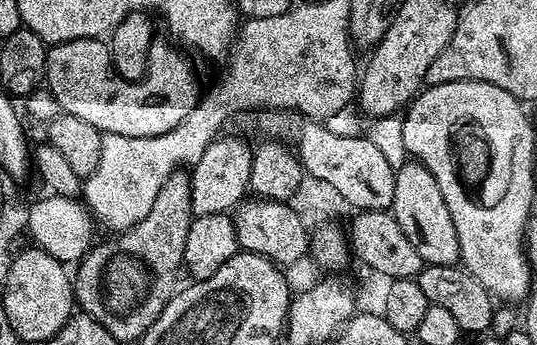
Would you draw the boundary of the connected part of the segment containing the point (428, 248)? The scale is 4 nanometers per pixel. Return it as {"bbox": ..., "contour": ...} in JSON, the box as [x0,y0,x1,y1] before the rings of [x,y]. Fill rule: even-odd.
{"bbox":[391,160,460,266],"contour":[[[406,160],[402,166],[396,167],[395,196],[391,213],[399,228],[403,228],[403,236],[411,240],[411,248],[419,252],[422,263],[430,266],[452,266],[460,259],[459,240],[455,236],[455,224],[451,224],[451,212],[447,212],[443,192],[439,192],[439,184],[435,184],[435,176],[431,176],[431,172],[422,162]]]}

